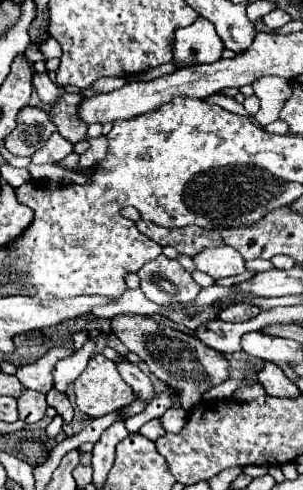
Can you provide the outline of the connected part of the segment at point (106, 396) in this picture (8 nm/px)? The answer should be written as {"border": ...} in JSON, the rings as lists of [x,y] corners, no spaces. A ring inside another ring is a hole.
{"border":[[[102,354],[90,358],[88,368],[76,378],[76,406],[90,418],[110,414],[134,402],[132,388],[122,380],[116,364]]]}

